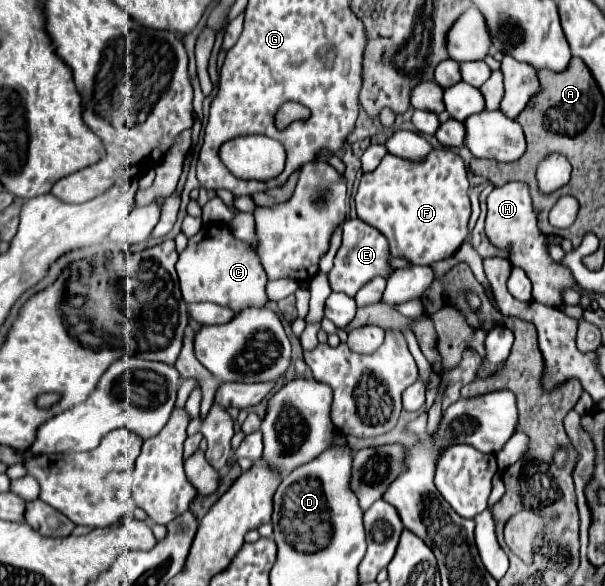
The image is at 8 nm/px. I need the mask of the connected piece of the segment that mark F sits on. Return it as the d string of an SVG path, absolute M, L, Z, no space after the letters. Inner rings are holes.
M433 149L429 156L429 162L423 164L411 164L399 156L387 154L381 164L373 172L365 172L359 182L359 190L355 196L357 216L375 226L385 234L391 246L391 256L403 256L409 258L413 264L433 264L437 260L449 258L455 254L455 250L463 244L467 238L467 220L471 216L471 204L469 204L469 180L467 180L467 164L459 154L449 149ZM435 154L443 154L443 158L435 158Z

